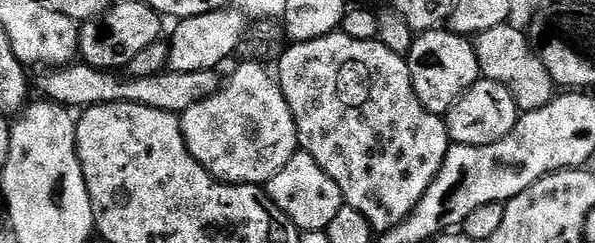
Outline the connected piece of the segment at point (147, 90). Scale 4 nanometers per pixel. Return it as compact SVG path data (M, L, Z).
M67 64L57 68L50 68L39 80L38 86L43 90L45 97L51 102L67 108L82 106L100 106L103 102L131 102L140 104L144 108L156 108L169 114L181 115L183 110L192 108L192 104L199 102L201 98L209 98L220 88L220 78L213 70L201 70L200 72L176 72L166 68L152 76L140 76L132 78L122 77L109 70L98 70L94 66L85 64Z

